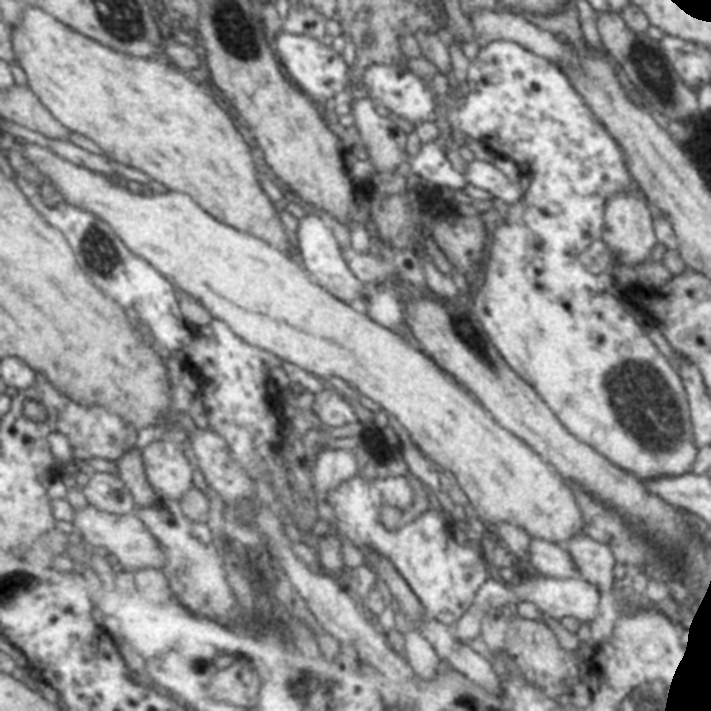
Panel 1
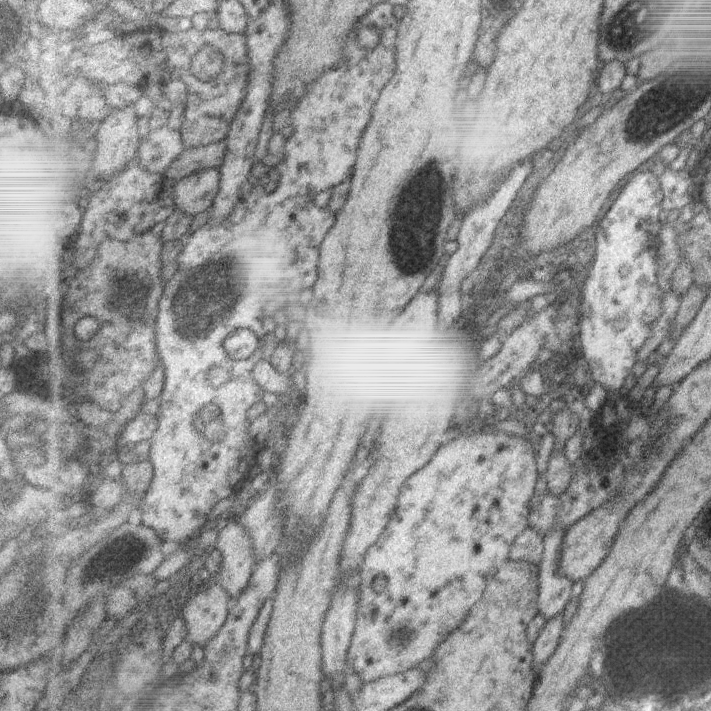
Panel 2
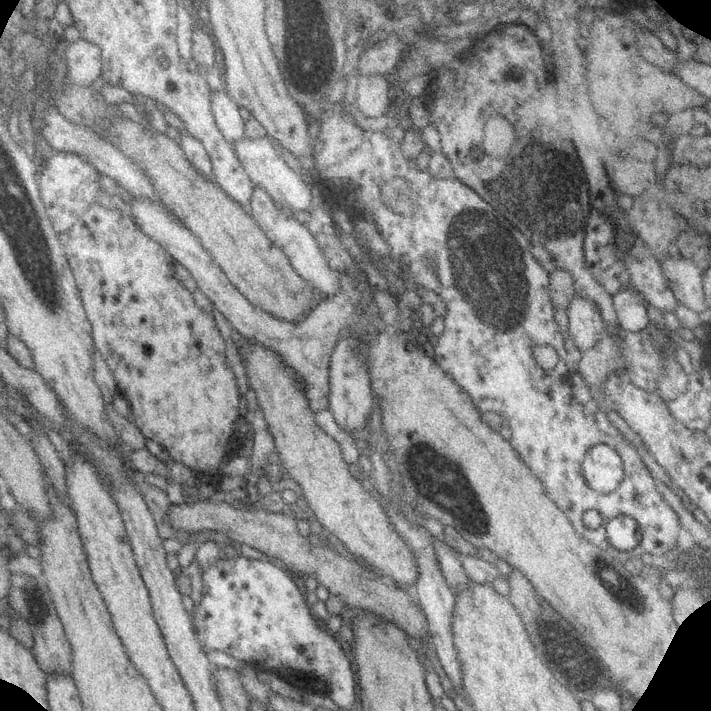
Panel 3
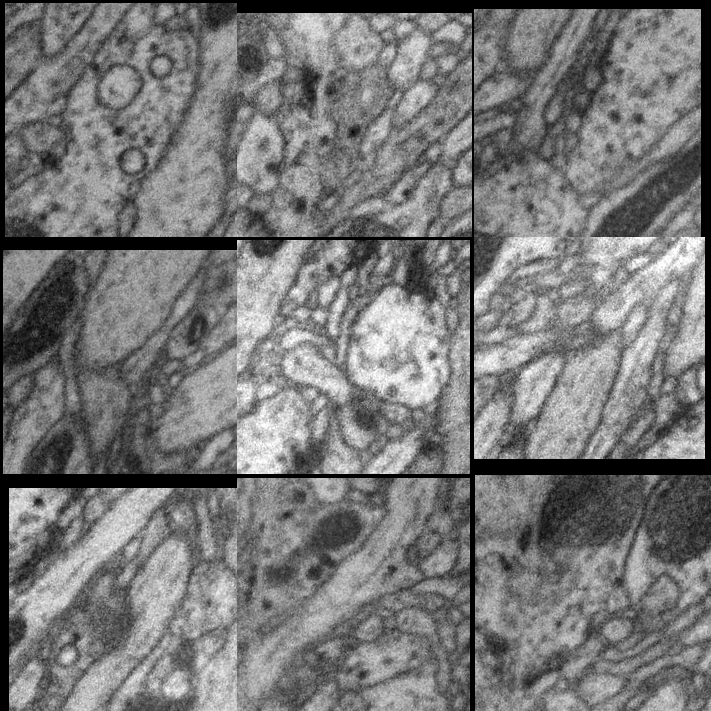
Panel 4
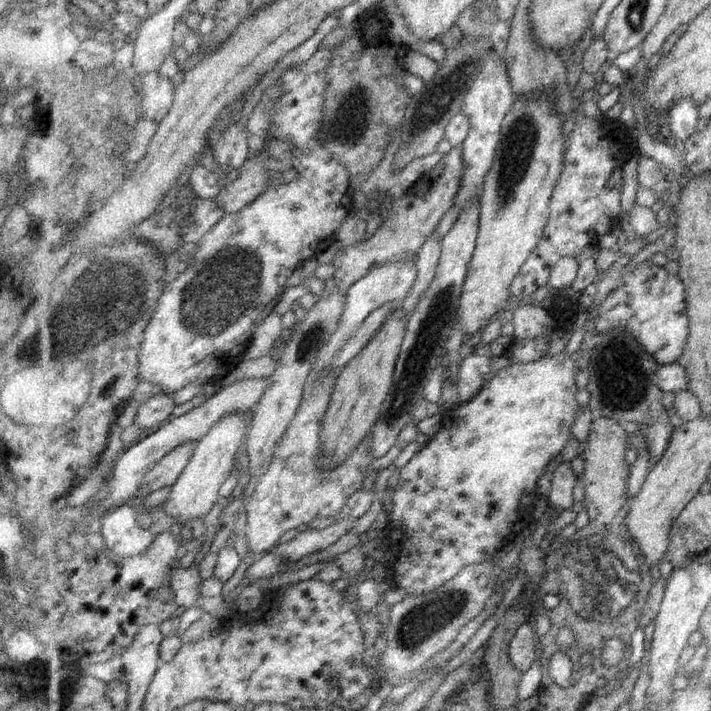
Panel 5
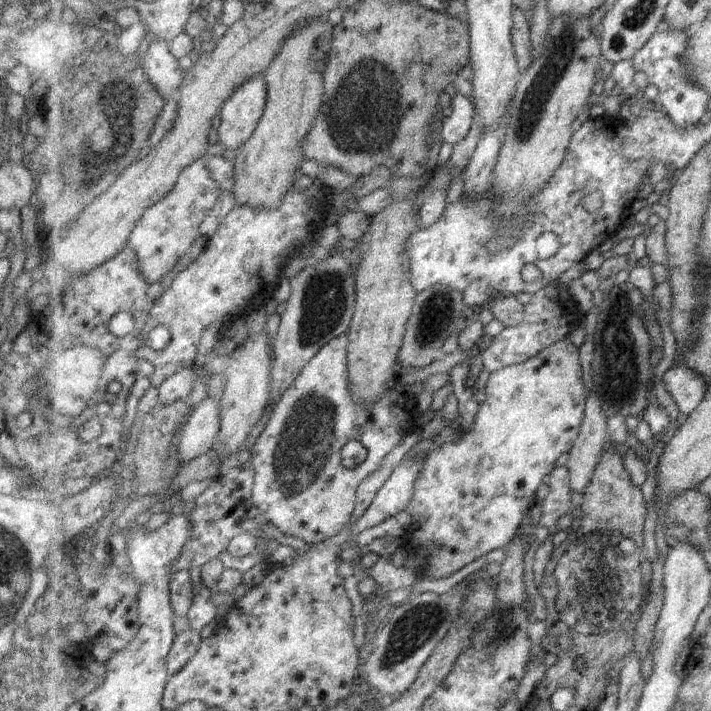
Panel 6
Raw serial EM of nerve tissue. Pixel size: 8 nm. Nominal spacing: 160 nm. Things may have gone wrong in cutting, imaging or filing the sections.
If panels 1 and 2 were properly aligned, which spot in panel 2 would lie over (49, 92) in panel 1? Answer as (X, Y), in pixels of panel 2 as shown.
(525, 2)

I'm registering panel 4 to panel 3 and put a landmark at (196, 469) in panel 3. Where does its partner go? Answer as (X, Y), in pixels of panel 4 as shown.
(285, 454)

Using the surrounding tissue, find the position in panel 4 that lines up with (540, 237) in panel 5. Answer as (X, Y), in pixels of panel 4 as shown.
(305, 264)

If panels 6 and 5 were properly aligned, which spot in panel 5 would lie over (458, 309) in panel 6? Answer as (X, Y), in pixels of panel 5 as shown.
(462, 308)

